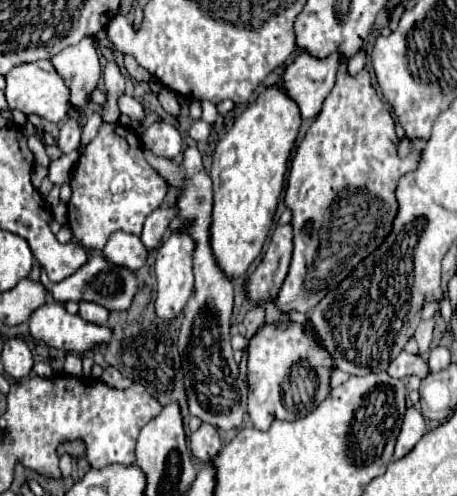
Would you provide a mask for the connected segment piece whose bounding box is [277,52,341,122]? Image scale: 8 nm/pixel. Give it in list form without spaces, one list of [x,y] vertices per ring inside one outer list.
[[[301,52],[277,80],[277,86],[297,104],[305,122],[319,114],[323,100],[335,84],[339,60],[339,54],[331,54],[329,58],[317,60],[311,54]]]

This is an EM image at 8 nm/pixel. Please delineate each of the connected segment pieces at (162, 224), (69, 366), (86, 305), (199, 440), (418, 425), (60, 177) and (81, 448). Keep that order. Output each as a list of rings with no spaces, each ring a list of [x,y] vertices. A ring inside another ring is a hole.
[[[169,206],[169,208],[157,208],[155,212],[151,212],[145,220],[145,226],[143,226],[143,234],[141,234],[141,240],[143,244],[153,250],[159,246],[159,242],[163,240],[165,232],[169,230],[169,224],[171,220],[177,216],[177,206]]]
[[[69,352],[67,358],[65,358],[65,366],[63,370],[67,374],[73,374],[73,376],[81,376],[83,374],[83,366],[81,366],[81,356],[75,354],[75,352]]]
[[[79,302],[79,316],[87,322],[103,326],[103,324],[107,324],[109,310],[99,306],[99,304],[93,304],[93,302]]]
[[[201,424],[189,438],[189,446],[191,446],[191,452],[195,458],[203,460],[203,462],[209,462],[215,452],[219,452],[221,448],[221,440],[219,440],[219,434],[217,434],[217,428],[211,426],[211,424]]]
[[[413,406],[407,408],[407,414],[403,418],[403,428],[399,432],[397,446],[395,446],[395,458],[403,458],[407,452],[411,452],[411,448],[421,440],[425,430],[427,430],[427,424],[423,414]]]
[[[73,150],[73,152],[61,156],[59,160],[53,160],[53,162],[49,164],[49,180],[51,180],[53,184],[69,182],[77,158],[79,158],[79,150]]]
[[[77,440],[77,442],[65,442],[65,444],[59,446],[59,454],[61,456],[69,454],[73,460],[79,460],[79,458],[85,456],[85,444],[81,440]]]

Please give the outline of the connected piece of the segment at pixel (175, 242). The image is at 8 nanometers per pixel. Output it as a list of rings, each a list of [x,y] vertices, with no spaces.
[[[189,228],[173,232],[159,248],[155,260],[155,274],[157,274],[157,298],[155,308],[163,320],[173,320],[183,306],[187,304],[191,290],[193,290],[193,254],[197,242],[189,236]]]

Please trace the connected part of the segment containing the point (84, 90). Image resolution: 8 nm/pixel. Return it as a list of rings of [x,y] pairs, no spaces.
[[[83,38],[79,44],[67,46],[51,58],[51,64],[69,88],[69,106],[73,110],[85,108],[91,100],[91,92],[99,84],[99,58],[93,38]]]

